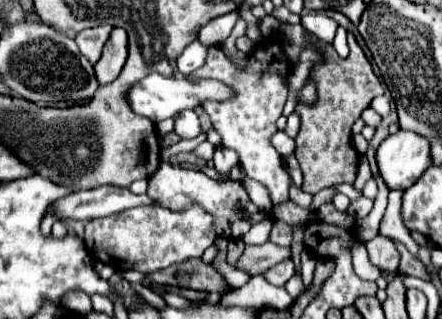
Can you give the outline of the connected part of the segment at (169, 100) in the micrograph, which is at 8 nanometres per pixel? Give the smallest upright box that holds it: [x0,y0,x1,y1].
[127,73,231,123]

